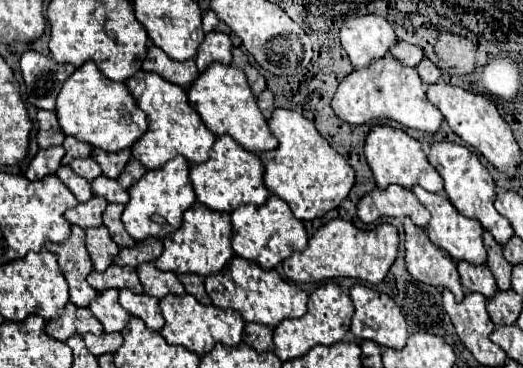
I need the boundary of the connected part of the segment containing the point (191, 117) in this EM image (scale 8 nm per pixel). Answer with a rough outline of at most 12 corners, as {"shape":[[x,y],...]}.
{"shape":[[138,70],[124,84],[148,118],[130,148],[148,170],[208,160],[214,134],[184,88]]}

